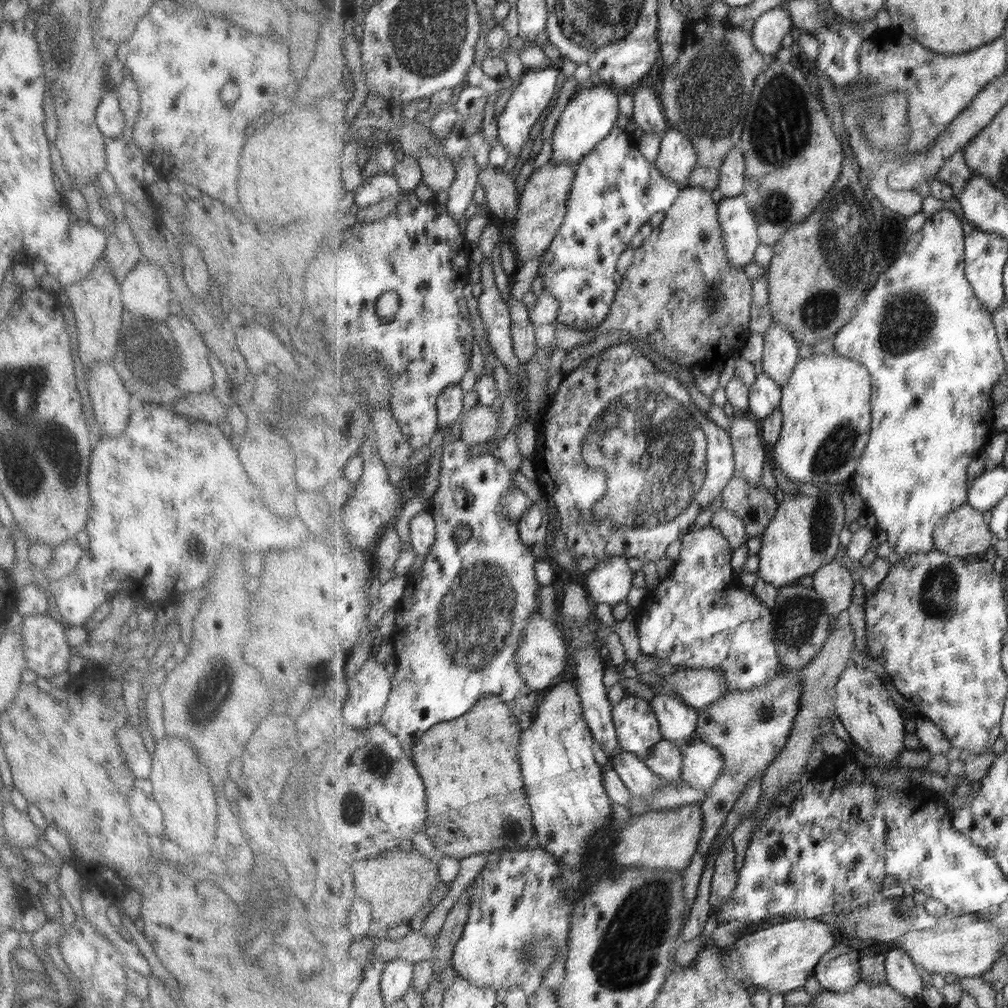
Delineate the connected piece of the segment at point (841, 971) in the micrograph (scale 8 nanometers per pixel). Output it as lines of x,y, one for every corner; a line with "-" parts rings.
837,945
824,955
814,974
824,990
845,991
862,981
860,951

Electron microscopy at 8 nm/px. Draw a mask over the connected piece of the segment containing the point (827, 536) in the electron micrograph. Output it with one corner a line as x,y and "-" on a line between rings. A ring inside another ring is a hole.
825,486
820,489
821,493
817,496
803,495
801,492
797,492
797,495
785,495
769,528
761,538
762,547
757,554
760,560
758,576
777,589
800,582
804,576
813,576
813,573
833,562
834,556
839,552
839,534
845,528
845,506
836,492
825,492
828,489

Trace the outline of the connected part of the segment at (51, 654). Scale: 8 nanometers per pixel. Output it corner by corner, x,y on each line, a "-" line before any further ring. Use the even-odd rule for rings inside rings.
35,613
22,617
19,631
24,668
47,680
68,670
72,650
60,621

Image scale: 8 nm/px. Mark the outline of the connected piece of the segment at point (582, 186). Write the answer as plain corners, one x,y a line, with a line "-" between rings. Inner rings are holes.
615,126
612,133
601,141
583,161
577,163
576,178
567,204
568,216
556,234
552,245
540,257
539,274
542,277
543,292
552,294
559,301
556,320
587,331
599,326
608,317
611,305
620,289
617,284
617,260
629,248
631,240
643,224
648,224
653,214
666,213
680,196
682,187
667,178
655,162
649,162
640,150
638,140
633,140
624,128

